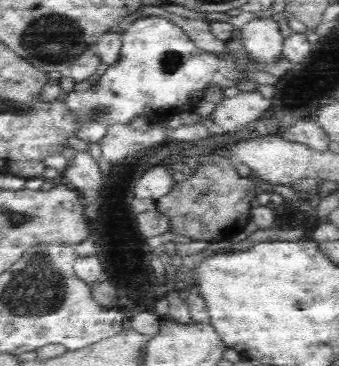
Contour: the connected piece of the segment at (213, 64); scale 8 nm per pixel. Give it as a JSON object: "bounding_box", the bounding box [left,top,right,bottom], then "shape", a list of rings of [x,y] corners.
{"bounding_box":[64,16,244,143],"shape":[[[138,16],[125,32],[121,34],[122,47],[120,57],[115,66],[109,67],[100,78],[99,90],[86,92],[72,91],[64,104],[71,113],[71,123],[75,125],[74,134],[87,143],[99,142],[105,134],[105,126],[109,122],[128,124],[136,115],[147,115],[154,123],[164,122],[173,114],[194,110],[204,98],[204,92],[211,85],[219,88],[233,87],[238,79],[244,77],[236,70],[234,57],[214,55],[199,50],[193,40],[171,20],[159,16]]]}

